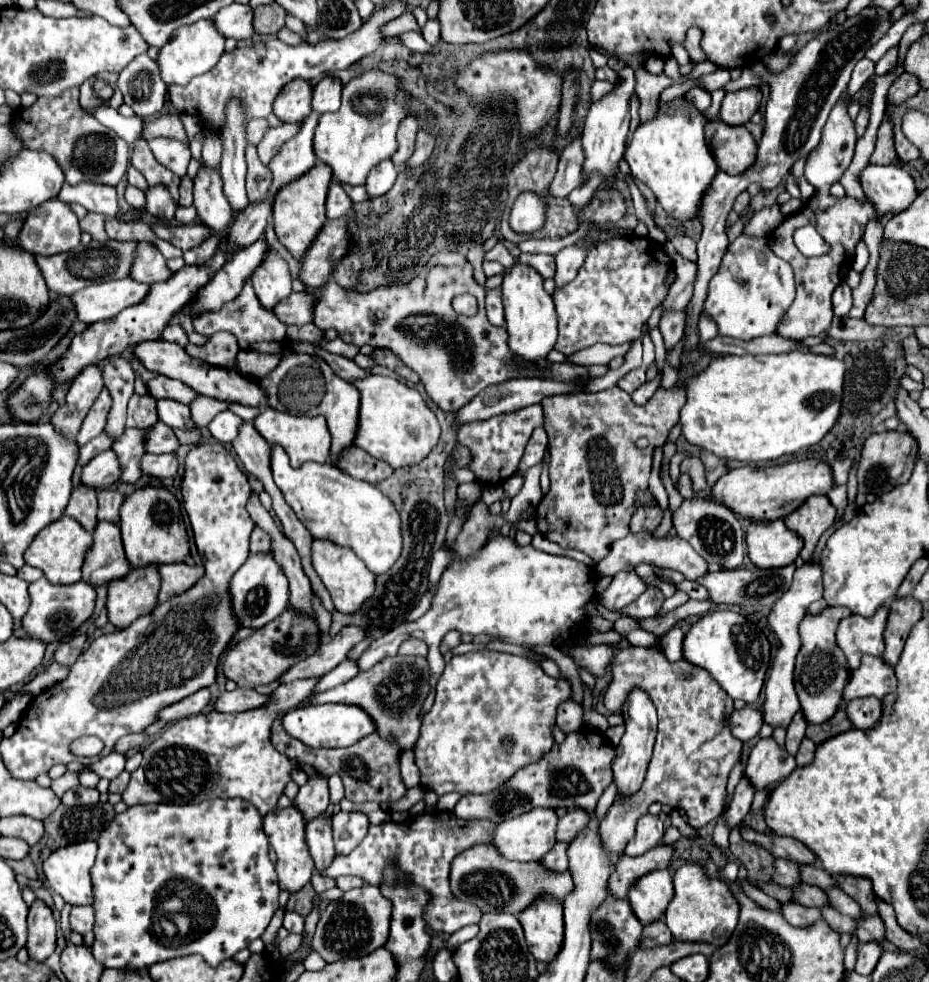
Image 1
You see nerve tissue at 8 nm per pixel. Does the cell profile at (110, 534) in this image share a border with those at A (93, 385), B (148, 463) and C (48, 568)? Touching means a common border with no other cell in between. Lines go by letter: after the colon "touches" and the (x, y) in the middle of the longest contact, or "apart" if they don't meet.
A: apart
B: apart
C: touches (86, 555)

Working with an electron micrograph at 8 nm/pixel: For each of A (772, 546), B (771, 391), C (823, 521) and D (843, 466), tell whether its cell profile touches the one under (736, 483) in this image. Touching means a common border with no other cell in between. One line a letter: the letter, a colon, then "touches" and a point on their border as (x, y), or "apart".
A: touches (769, 520)
B: touches (759, 464)
C: touches (803, 502)
D: touches (832, 475)

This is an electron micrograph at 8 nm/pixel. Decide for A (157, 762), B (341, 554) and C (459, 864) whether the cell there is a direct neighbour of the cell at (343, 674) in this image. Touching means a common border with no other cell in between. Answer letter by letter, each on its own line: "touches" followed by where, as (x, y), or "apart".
A: touches (314, 686)
B: apart
C: apart

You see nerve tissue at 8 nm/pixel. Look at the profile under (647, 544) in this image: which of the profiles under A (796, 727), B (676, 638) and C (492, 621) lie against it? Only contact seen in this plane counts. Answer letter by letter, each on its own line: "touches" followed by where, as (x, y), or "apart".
A: apart
B: apart
C: touches (595, 571)

